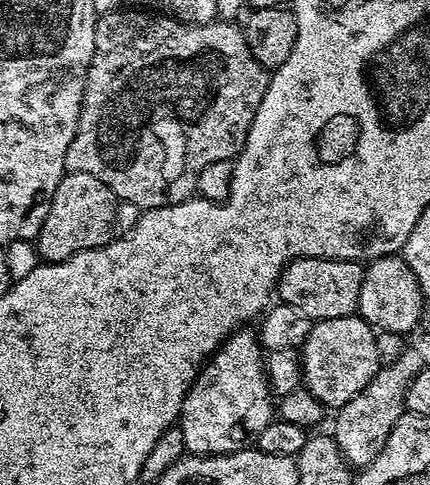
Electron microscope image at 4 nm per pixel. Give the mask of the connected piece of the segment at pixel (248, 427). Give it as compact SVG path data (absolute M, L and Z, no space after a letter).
M229 336L220 346L220 349L212 353L211 358L204 364L199 376L192 382L190 392L180 409L178 425L184 437L184 449L189 454L233 454L245 449L249 444L255 443L257 436L274 420L274 395L271 386L268 385L268 374L264 371L265 351L262 349L258 336Z

